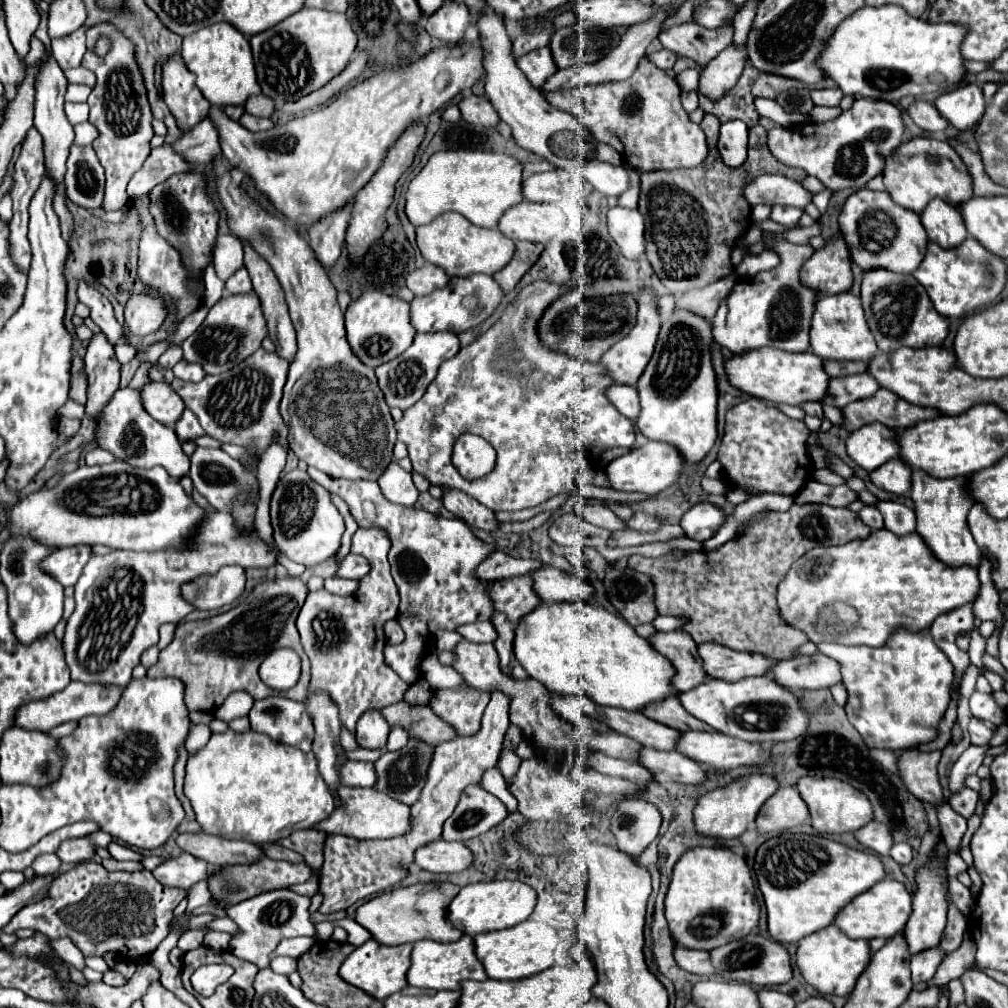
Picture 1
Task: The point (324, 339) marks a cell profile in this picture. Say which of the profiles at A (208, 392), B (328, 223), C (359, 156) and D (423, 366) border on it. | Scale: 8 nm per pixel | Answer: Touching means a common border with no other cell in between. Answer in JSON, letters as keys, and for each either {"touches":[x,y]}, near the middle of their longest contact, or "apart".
{"A":{"touches":[279,408]},"B":{"touches":[315,254]},"C":{"touches":[227,161]},"D":{"touches":[380,389]}}

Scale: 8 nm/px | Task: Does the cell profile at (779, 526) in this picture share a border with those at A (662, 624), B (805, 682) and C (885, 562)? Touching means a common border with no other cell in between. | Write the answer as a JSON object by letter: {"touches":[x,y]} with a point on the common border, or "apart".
{"A":{"touches":[675,616]},"B":{"touches":[787,658]},"C":{"touches":[790,567]}}

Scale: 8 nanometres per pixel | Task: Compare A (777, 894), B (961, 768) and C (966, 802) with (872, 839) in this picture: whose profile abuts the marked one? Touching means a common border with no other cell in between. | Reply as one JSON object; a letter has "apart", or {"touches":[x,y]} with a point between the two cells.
{"A":{"touches":[872,851]},"B":"apart","C":"apart"}

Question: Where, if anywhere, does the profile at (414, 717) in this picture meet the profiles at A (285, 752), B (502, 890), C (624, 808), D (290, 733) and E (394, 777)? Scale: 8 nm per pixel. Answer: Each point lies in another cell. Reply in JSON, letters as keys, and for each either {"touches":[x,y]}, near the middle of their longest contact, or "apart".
{"A":"apart","B":"apart","C":"apart","D":"apart","E":{"touches":[422,742]}}

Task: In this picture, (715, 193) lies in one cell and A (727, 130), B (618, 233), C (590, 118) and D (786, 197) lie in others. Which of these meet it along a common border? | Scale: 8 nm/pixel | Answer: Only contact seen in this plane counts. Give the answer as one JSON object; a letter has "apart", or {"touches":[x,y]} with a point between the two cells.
{"A":{"touches":[720,155]},"B":{"touches":[644,228]},"C":{"touches":[685,166]},"D":{"touches":[759,176]}}

